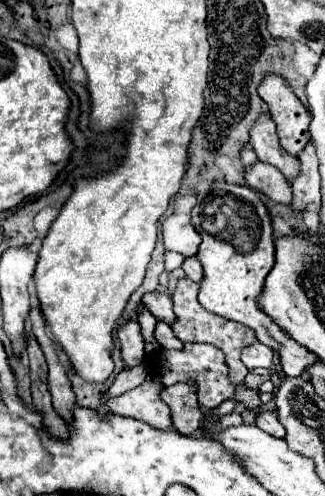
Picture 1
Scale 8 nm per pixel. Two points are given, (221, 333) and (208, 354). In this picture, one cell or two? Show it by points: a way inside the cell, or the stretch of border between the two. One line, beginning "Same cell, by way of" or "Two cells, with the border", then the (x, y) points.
Two cells, with the border (184, 342), (207, 343), (222, 350), (228, 364), (231, 382), (235, 384), (235, 394), (232, 395), (232, 398)

